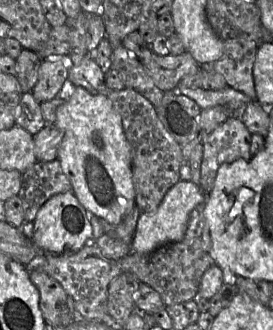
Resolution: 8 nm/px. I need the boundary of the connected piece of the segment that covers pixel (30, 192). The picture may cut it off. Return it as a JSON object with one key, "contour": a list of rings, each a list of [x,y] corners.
{"contour":[[[58,159],[33,164],[22,173],[17,195],[23,203],[24,222],[34,222],[39,209],[49,198],[71,189]]]}

